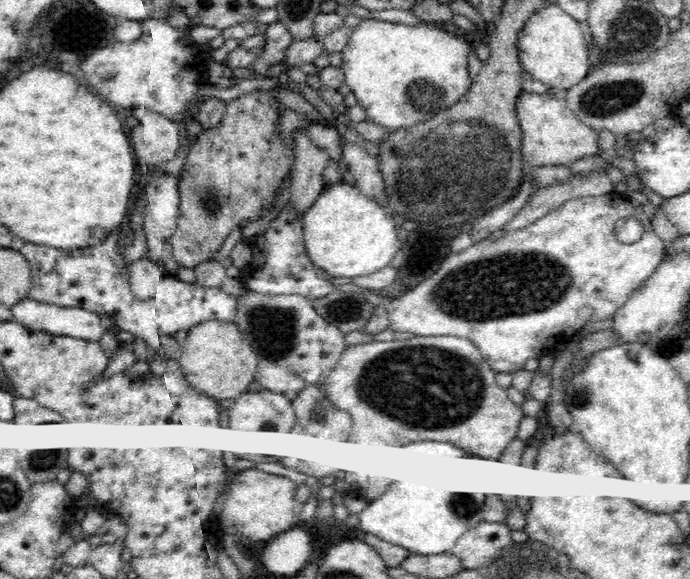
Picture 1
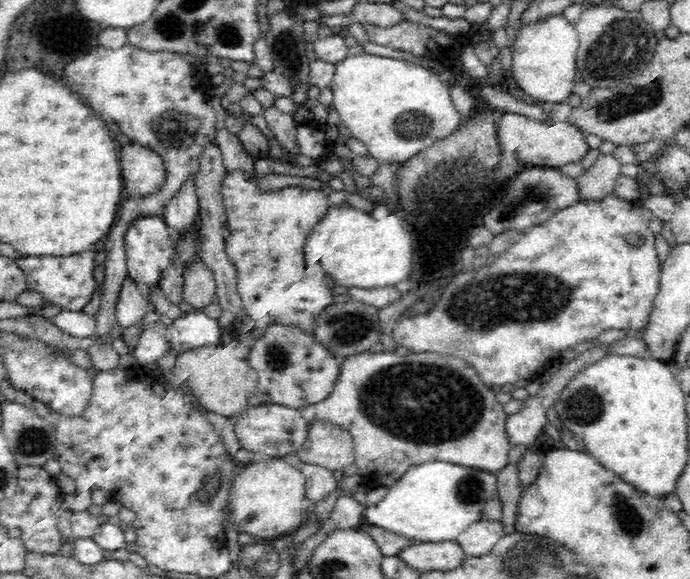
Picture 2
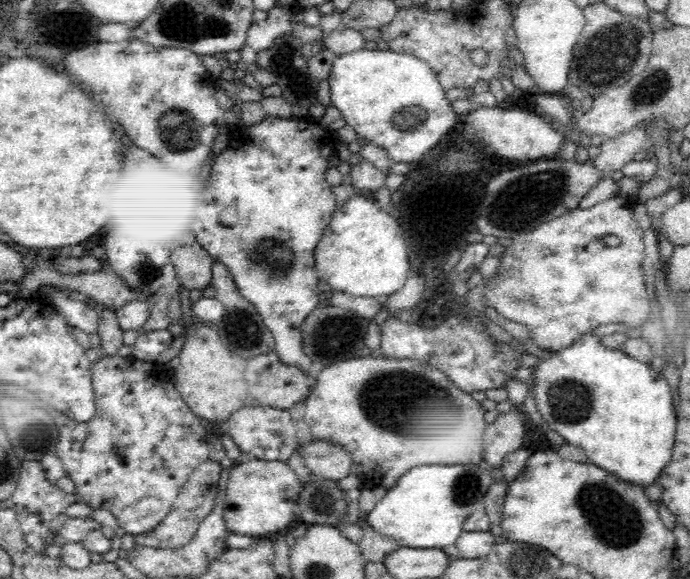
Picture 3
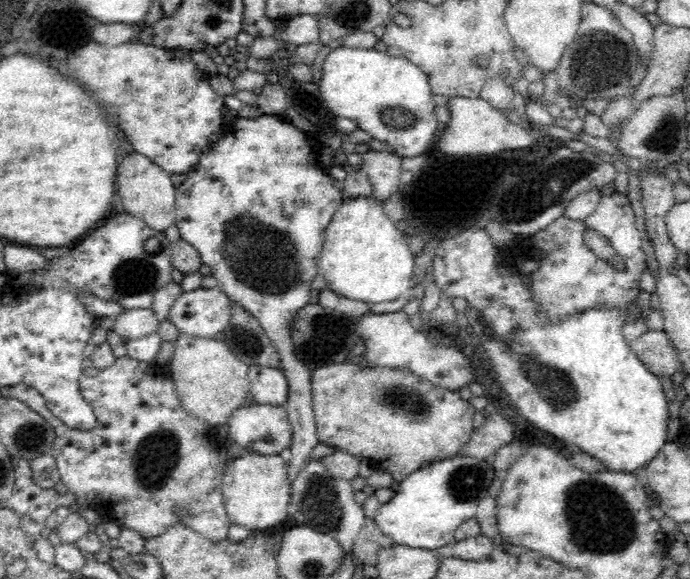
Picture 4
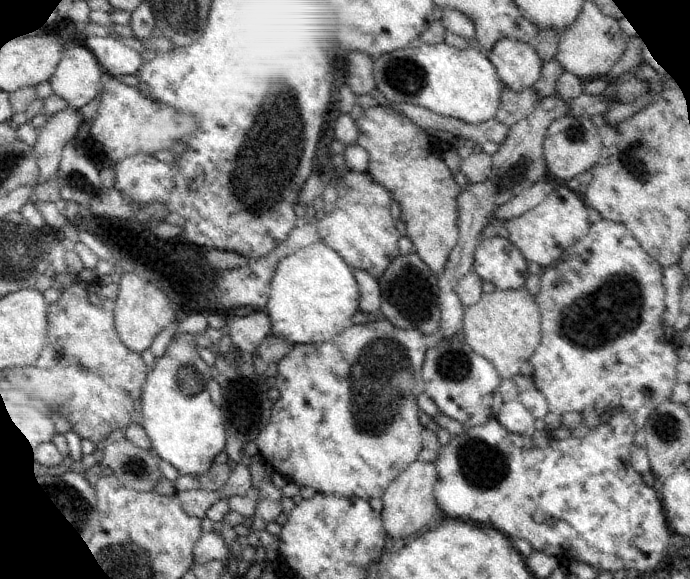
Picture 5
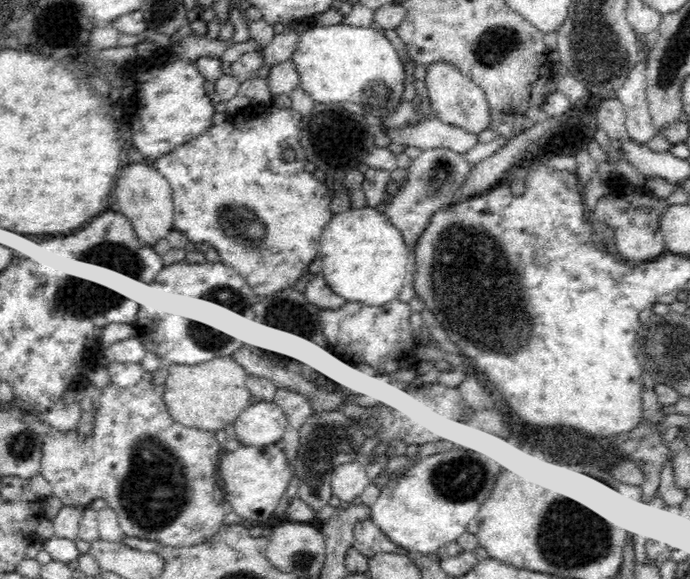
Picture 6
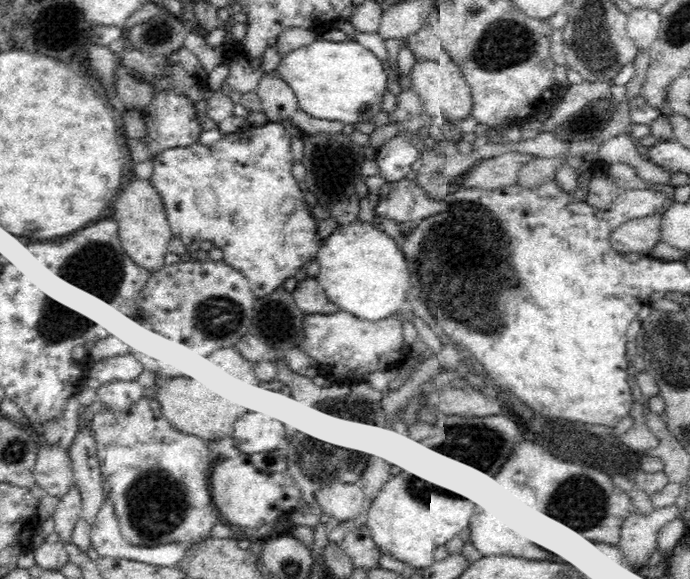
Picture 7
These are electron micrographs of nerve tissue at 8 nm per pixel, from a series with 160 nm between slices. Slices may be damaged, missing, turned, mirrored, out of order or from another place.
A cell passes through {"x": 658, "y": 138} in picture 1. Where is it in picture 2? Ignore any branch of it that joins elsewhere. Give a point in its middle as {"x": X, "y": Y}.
{"x": 675, "y": 168}

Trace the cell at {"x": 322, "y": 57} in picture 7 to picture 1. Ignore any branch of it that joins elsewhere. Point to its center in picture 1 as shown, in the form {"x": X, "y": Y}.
{"x": 401, "y": 74}

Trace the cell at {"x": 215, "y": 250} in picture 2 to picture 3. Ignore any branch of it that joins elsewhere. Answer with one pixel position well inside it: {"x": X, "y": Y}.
{"x": 242, "y": 330}

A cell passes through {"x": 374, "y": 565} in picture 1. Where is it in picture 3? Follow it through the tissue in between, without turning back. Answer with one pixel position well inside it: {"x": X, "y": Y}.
{"x": 323, "y": 563}

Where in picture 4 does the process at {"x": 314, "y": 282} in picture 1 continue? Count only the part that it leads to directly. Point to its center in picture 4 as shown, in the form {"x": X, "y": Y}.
{"x": 257, "y": 206}

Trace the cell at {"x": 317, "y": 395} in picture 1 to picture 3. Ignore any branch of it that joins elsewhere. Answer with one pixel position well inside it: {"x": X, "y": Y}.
{"x": 332, "y": 462}

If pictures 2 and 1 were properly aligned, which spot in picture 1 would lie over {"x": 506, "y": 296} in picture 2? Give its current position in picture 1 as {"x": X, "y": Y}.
{"x": 499, "y": 283}

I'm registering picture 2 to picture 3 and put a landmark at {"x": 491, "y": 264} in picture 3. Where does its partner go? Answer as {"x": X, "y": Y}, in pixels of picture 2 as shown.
{"x": 497, "y": 260}

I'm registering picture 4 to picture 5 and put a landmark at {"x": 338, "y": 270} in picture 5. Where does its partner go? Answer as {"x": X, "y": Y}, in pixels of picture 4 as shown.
{"x": 364, "y": 297}

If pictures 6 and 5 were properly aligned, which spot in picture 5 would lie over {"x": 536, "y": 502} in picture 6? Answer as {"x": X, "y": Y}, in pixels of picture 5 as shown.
{"x": 366, "y": 8}

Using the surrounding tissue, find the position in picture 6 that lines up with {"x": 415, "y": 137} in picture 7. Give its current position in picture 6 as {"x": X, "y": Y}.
{"x": 418, "y": 121}

